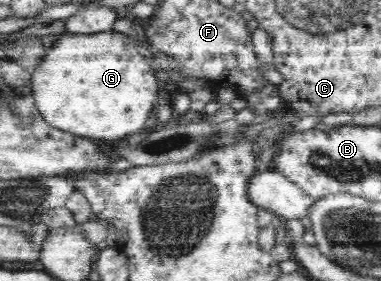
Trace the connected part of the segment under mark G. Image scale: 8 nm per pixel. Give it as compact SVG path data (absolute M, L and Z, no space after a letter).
M104 32L94 35L72 35L63 34L62 37L53 45L52 49L46 54L42 63L31 74L32 82L32 99L38 113L52 127L59 130L70 132L71 134L79 135L82 138L90 139L105 139L106 141L116 141L116 139L125 139L127 135L142 131L146 121L150 119L150 115L154 115L157 107L165 100L160 98L160 85L158 78L154 75L153 69L144 60L143 55L138 52L138 45L134 39L129 39L124 35L116 32Z

